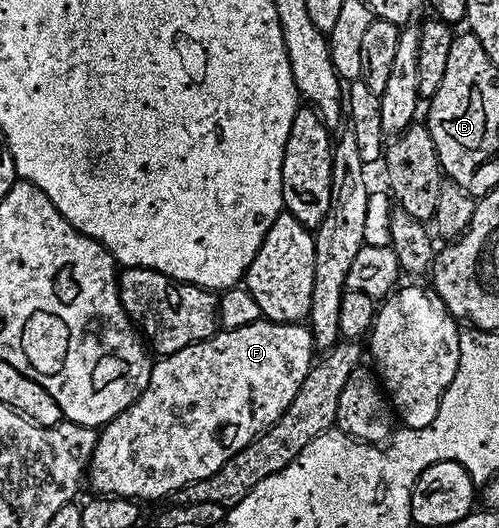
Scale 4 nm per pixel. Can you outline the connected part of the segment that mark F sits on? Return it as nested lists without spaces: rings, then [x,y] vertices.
[[[264,318],[252,325],[244,325],[240,329],[219,330],[210,339],[188,345],[171,355],[161,356],[157,360],[158,363],[155,362],[151,366],[148,385],[140,392],[138,399],[128,409],[121,411],[111,423],[105,424],[98,431],[98,444],[94,446],[88,468],[88,487],[94,490],[91,492],[98,495],[119,495],[125,499],[143,501],[142,499],[162,499],[165,495],[172,494],[173,491],[181,492],[189,483],[194,483],[198,479],[212,477],[212,473],[216,473],[220,469],[220,465],[224,465],[224,461],[228,461],[233,455],[240,453],[240,449],[244,449],[244,445],[248,445],[261,431],[271,427],[282,416],[284,409],[288,409],[288,405],[292,405],[292,397],[296,397],[296,393],[300,389],[304,377],[310,372],[315,359],[316,348],[309,326],[303,325],[301,322],[272,323],[269,319]]]

